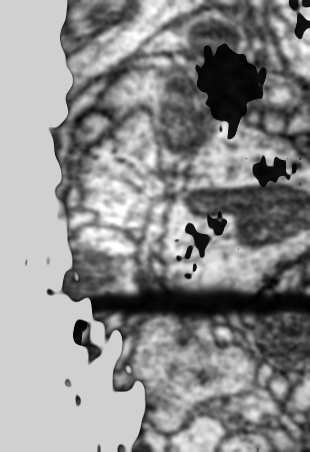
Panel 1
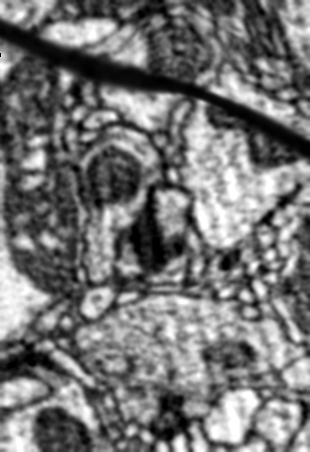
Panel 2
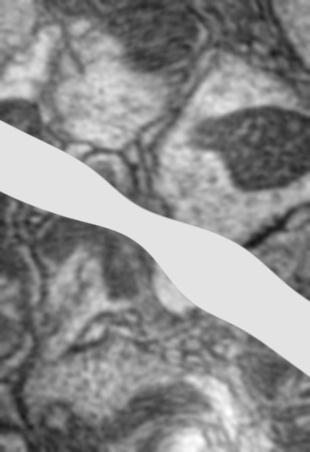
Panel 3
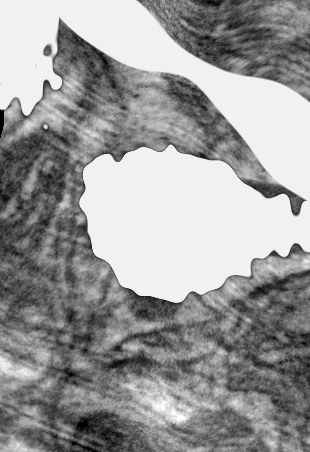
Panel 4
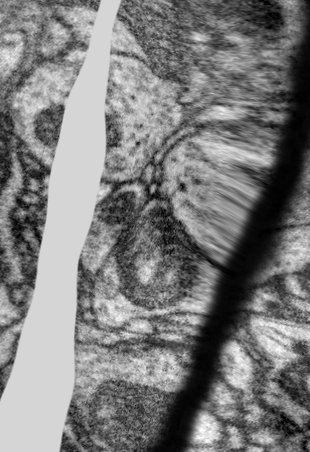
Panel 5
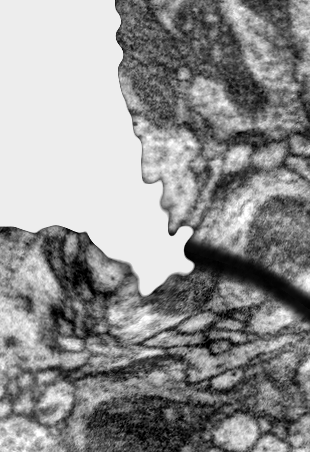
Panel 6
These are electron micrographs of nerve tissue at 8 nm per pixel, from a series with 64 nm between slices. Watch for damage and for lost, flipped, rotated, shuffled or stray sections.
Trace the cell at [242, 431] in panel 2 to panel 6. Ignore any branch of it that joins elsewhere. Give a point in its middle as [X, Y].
[240, 432]

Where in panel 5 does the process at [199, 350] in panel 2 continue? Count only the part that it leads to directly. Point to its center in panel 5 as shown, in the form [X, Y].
[146, 405]

